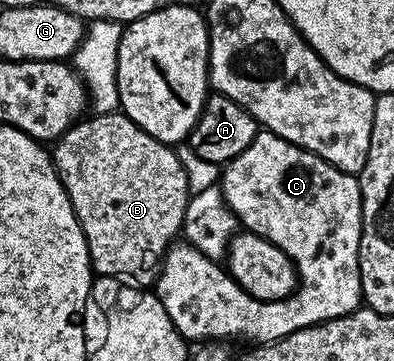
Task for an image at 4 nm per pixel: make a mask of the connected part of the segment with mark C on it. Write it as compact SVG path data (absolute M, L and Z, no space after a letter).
M259 131L252 139L252 143L248 143L248 147L244 147L244 151L240 151L240 155L236 155L231 161L226 162L221 173L222 181L220 181L220 188L223 199L225 199L227 207L238 218L241 228L260 235L272 242L276 247L280 247L280 251L284 251L284 255L288 255L294 263L294 270L298 273L299 286L289 297L285 297L279 301L258 301L256 298L248 296L217 260L201 254L196 247L190 245L186 240L179 240L177 243L171 245L166 250L165 255L162 256L162 264L158 266L156 292L160 303L164 303L164 311L168 311L172 323L177 327L183 338L189 339L191 342L194 340L194 343L206 343L209 341L226 343L229 342L229 337L243 337L246 341L254 341L250 343L269 343L292 335L304 327L320 325L324 321L343 317L359 309L363 304L362 284L360 283L360 255L358 254L358 244L360 243L360 235L362 234L362 193L358 189L358 178L355 174L342 173L335 165L329 165L324 159L320 159L314 153L309 153L306 149L299 147L299 145L293 145L291 141L285 141L280 135L269 131Z

